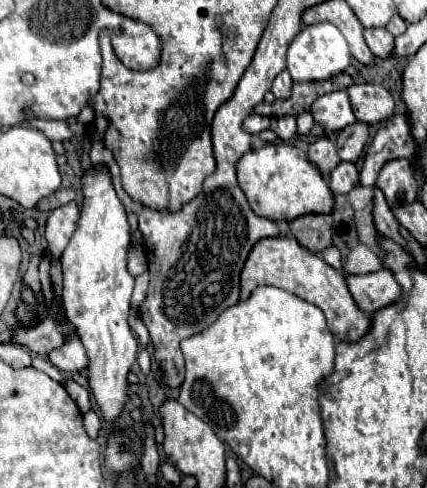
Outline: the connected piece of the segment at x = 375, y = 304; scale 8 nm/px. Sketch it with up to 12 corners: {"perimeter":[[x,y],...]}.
{"perimeter":[[386,267],[346,281],[366,315],[402,297],[402,287]]}

